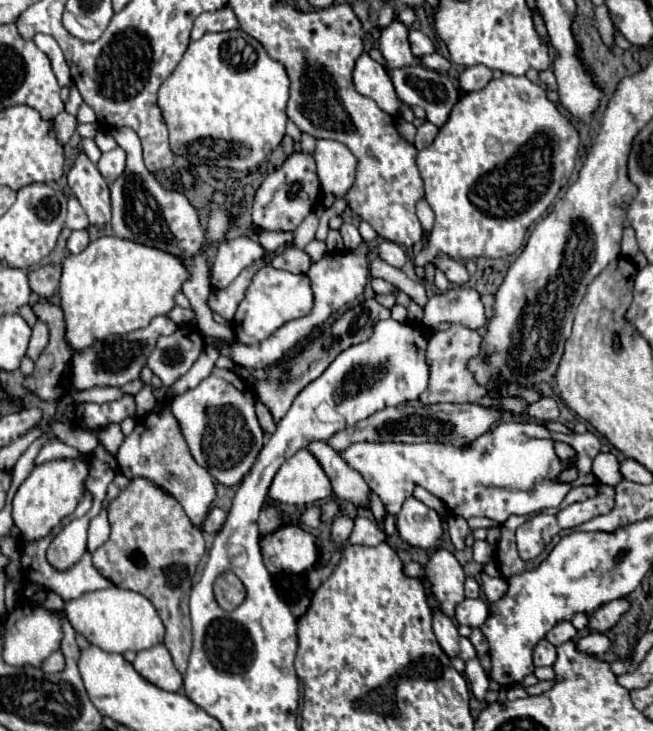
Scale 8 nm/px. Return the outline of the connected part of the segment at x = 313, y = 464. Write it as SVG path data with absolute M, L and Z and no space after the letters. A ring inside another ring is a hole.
M303 448L281 464L269 488L271 500L293 506L319 502L331 494L331 484L323 468L315 456Z

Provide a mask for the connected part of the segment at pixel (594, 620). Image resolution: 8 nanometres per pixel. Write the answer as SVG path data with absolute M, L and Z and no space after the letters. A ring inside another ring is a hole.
M619 598L619 600L599 606L589 616L589 628L597 630L597 632L605 632L605 630L613 628L619 622L619 618L627 612L627 608L631 608L631 600L627 600L627 598Z

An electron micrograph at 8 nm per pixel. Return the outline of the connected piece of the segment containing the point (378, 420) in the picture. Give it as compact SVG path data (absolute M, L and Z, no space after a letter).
M407 402L395 408L385 408L381 412L375 412L367 420L357 422L355 426L337 432L329 446L337 452L345 450L353 442L437 442L437 444L451 444L455 448L467 448L471 446L483 432L487 432L491 426L495 426L503 418L501 408L493 406L479 406L479 404L433 404L425 406L419 402Z

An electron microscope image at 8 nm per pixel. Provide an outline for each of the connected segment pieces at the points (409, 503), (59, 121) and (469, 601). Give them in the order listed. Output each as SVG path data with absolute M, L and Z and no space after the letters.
M409 496L401 508L401 512L395 516L395 526L399 532L399 538L415 548L423 550L437 550L443 542L443 526L441 518L435 510L427 508L417 498Z
M65 110L59 112L59 116L55 116L55 134L57 134L57 140L61 144L67 144L67 140L71 138L71 134L75 132L77 128L77 120L75 116L67 114Z
M465 598L461 604L457 604L455 618L459 624L467 624L469 628L479 628L489 616L487 602L481 598Z

